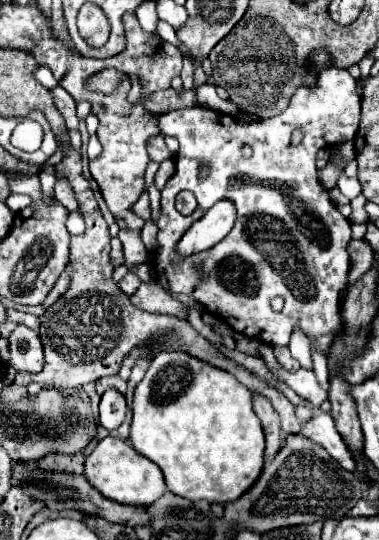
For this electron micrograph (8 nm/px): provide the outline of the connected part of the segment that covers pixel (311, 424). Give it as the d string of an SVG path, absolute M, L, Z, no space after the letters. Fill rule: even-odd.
M318 412L314 414L308 422L302 422L302 436L306 436L308 440L324 446L328 450L328 454L340 462L342 468L346 470L356 470L356 462L346 446L346 442L342 440L342 436L338 434L334 420L330 414L326 412Z

